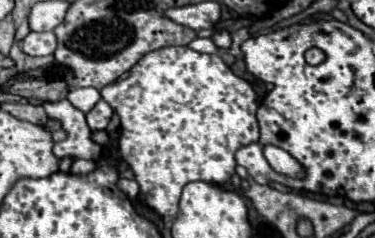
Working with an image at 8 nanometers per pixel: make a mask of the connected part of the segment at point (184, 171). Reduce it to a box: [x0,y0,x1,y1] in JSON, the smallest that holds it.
[102,46,260,216]

